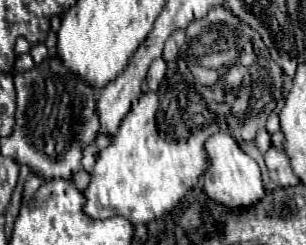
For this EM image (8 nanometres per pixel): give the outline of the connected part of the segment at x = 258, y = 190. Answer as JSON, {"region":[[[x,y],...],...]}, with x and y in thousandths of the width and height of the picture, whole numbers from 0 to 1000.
{"region":[[[712,539],[706,555],[680,563],[667,596],[680,629],[680,694],[667,710],[673,800],[699,808],[699,824],[725,824],[725,841],[752,841],[758,857],[830,841],[830,824],[843,824],[843,808],[856,808],[863,792],[843,669],[804,620],[791,620],[791,604],[758,555],[732,539]]]}

